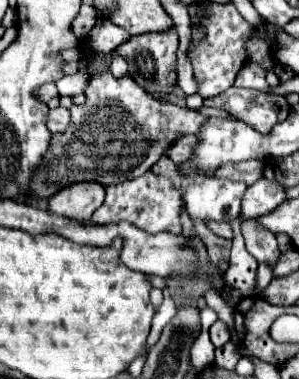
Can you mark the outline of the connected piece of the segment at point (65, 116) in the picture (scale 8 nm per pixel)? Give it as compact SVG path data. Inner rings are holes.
M58 106L48 112L46 126L50 132L64 132L68 124L70 124L70 112L64 106Z

